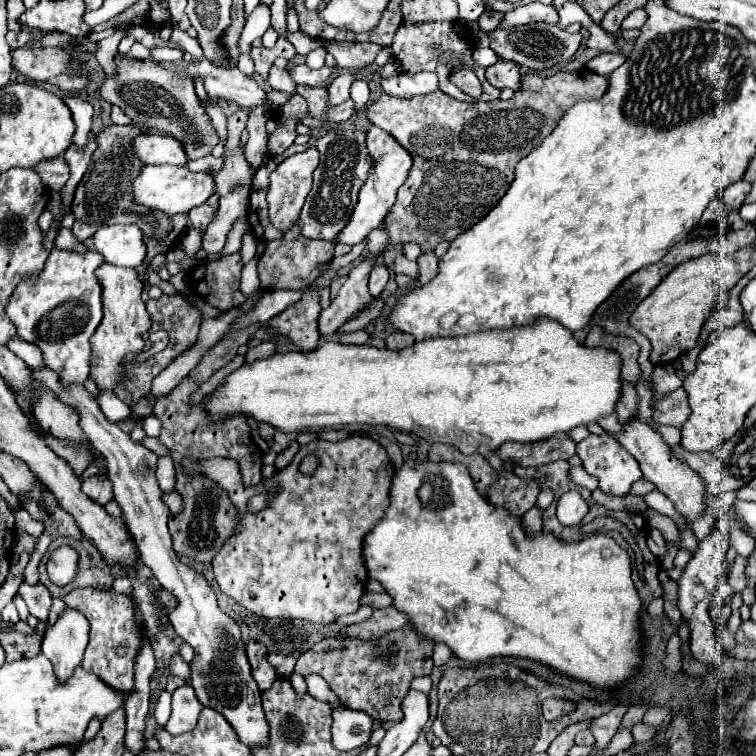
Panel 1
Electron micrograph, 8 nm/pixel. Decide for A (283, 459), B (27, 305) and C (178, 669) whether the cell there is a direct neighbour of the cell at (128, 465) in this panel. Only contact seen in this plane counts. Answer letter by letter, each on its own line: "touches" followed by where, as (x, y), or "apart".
A: apart
B: touches (61, 379)
C: touches (190, 672)

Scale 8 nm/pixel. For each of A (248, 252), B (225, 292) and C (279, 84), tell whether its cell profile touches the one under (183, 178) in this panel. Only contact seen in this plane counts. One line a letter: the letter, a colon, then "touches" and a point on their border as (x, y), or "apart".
A: apart
B: apart
C: apart

